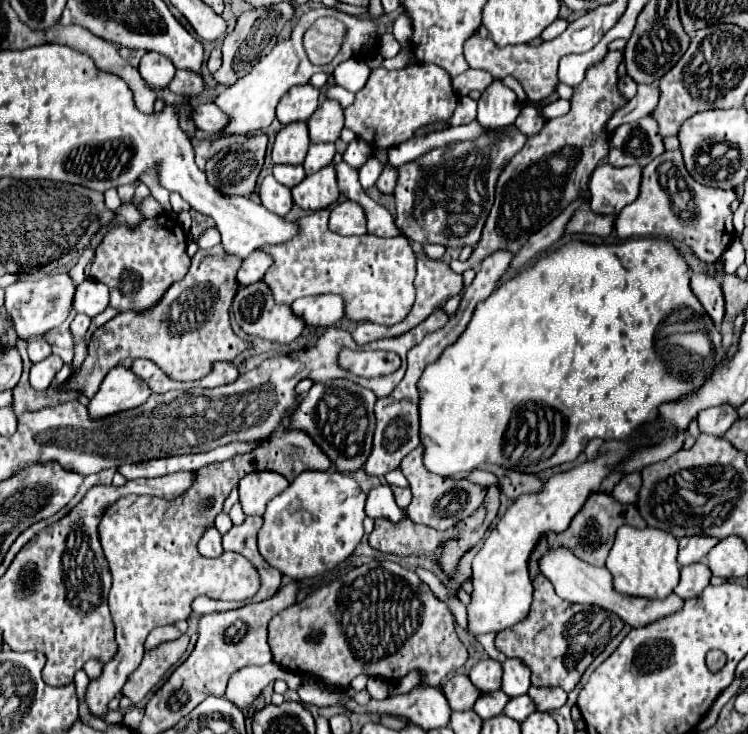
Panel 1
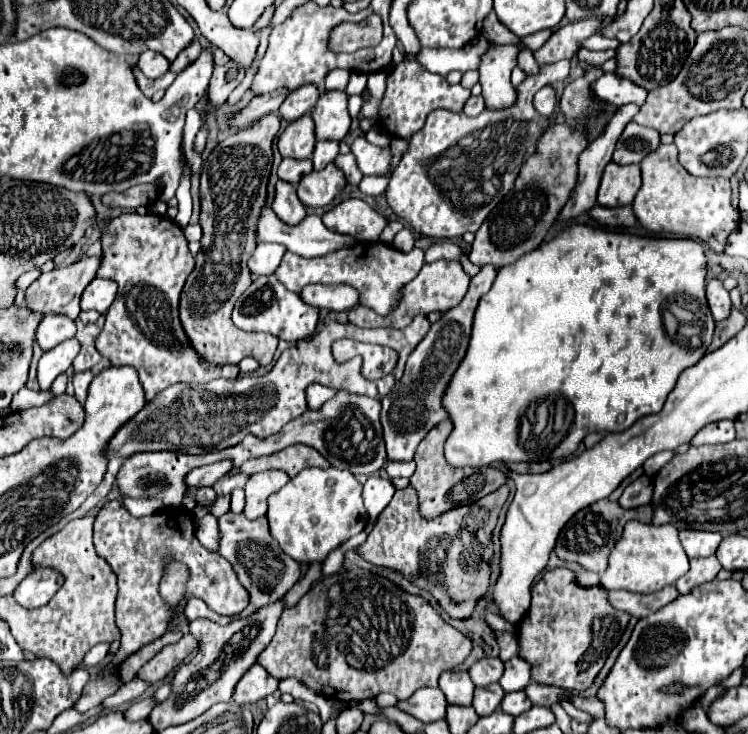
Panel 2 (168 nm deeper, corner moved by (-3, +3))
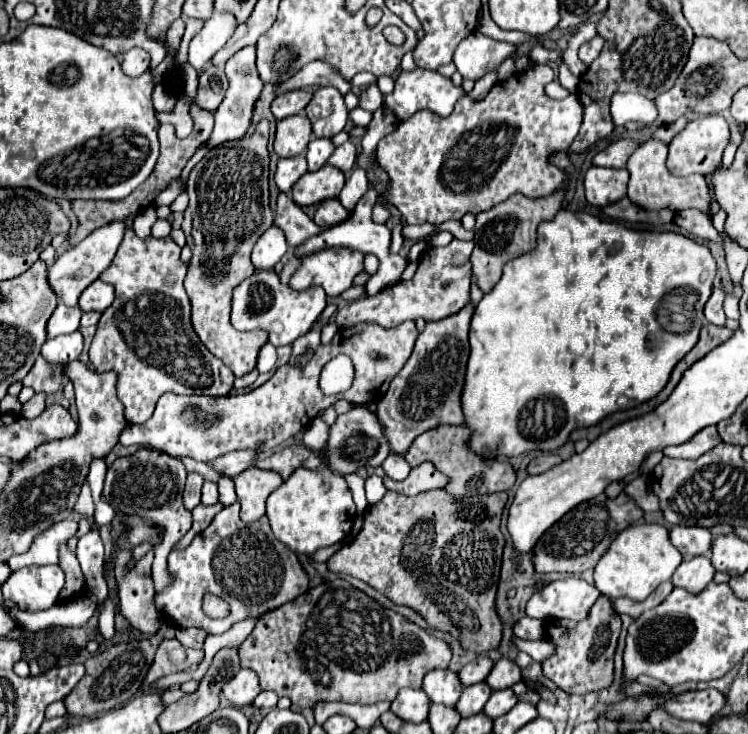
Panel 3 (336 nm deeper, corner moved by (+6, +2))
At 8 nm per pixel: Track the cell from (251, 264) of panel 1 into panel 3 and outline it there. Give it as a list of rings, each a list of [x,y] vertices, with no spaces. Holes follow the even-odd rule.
[[[273,224],[255,244],[253,248],[253,254],[251,254],[251,260],[255,264],[257,270],[265,268],[265,270],[271,270],[279,260],[281,256],[287,252],[287,242],[285,242],[285,234],[281,230],[277,230],[277,226]]]

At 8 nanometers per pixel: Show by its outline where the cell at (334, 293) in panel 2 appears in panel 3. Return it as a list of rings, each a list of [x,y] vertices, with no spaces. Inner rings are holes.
[[[327,248],[301,258],[299,270],[289,280],[295,290],[307,290],[309,286],[323,286],[327,296],[339,296],[347,290],[353,278],[363,270],[363,252],[351,248]]]

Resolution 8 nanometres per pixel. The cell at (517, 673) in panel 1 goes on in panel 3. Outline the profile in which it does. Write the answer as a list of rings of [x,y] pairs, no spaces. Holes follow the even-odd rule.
[[[501,658],[499,662],[495,662],[495,666],[485,682],[491,686],[491,690],[501,690],[501,688],[513,686],[519,680],[521,680],[521,668],[513,660]]]

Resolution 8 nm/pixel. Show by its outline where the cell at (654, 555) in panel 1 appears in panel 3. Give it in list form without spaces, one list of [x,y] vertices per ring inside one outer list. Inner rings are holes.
[[[633,524],[627,530],[619,532],[619,536],[611,542],[609,550],[605,552],[605,556],[597,562],[595,566],[595,586],[601,594],[609,596],[611,600],[615,598],[633,598],[633,600],[645,600],[661,582],[671,580],[673,572],[677,570],[677,566],[681,564],[681,554],[679,550],[669,542],[669,532],[665,526],[661,524]]]

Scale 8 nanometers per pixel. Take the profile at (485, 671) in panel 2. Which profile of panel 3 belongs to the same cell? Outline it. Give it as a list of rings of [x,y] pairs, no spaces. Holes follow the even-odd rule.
[[[479,656],[477,660],[473,660],[473,662],[469,662],[467,666],[461,668],[459,680],[461,680],[463,686],[471,686],[471,684],[477,684],[477,682],[483,682],[489,676],[491,668],[493,668],[491,658]]]

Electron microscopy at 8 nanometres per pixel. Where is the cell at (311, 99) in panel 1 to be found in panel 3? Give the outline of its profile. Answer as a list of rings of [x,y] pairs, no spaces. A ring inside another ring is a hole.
[[[291,90],[287,94],[279,94],[273,104],[271,104],[271,112],[277,120],[283,120],[287,116],[299,114],[311,100],[311,92],[305,90]]]

